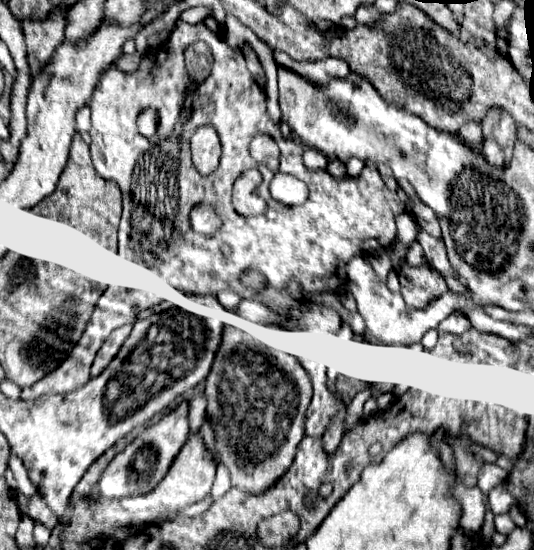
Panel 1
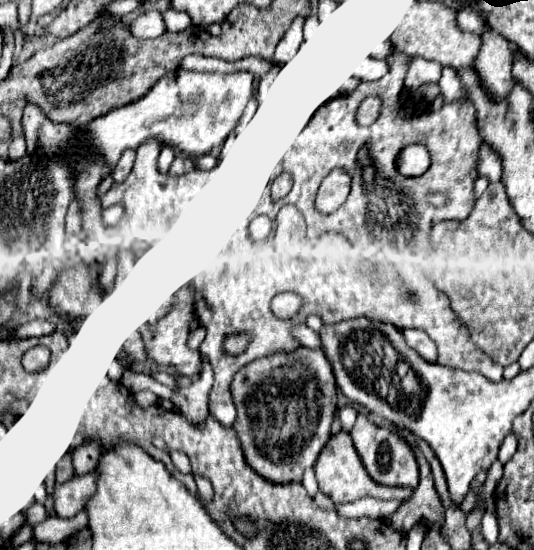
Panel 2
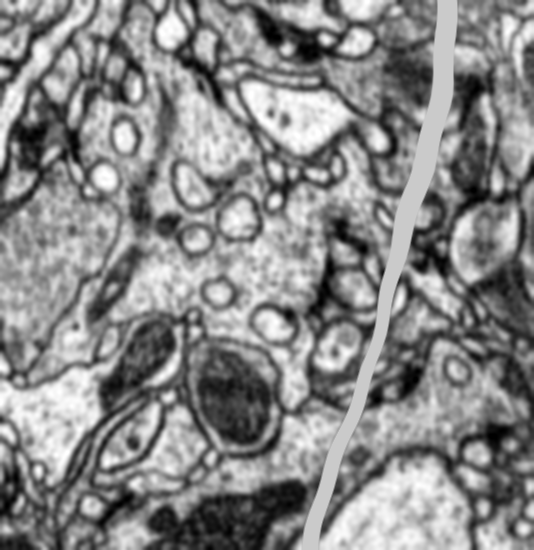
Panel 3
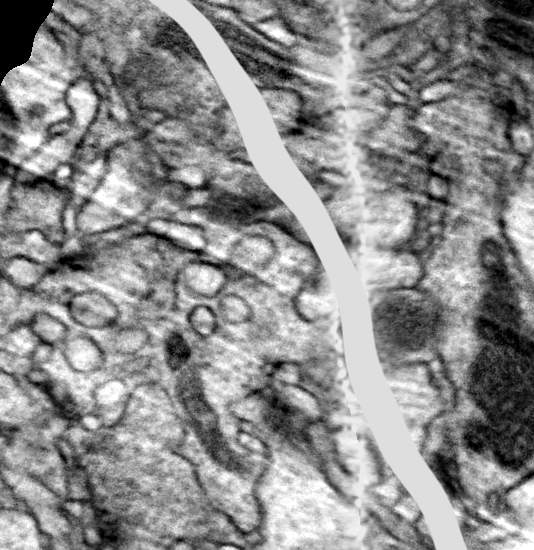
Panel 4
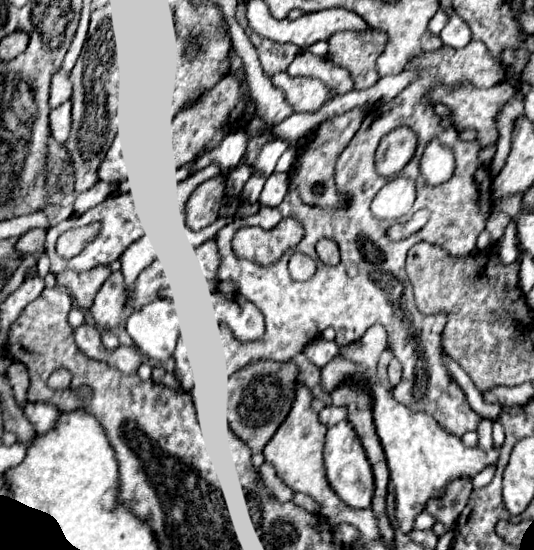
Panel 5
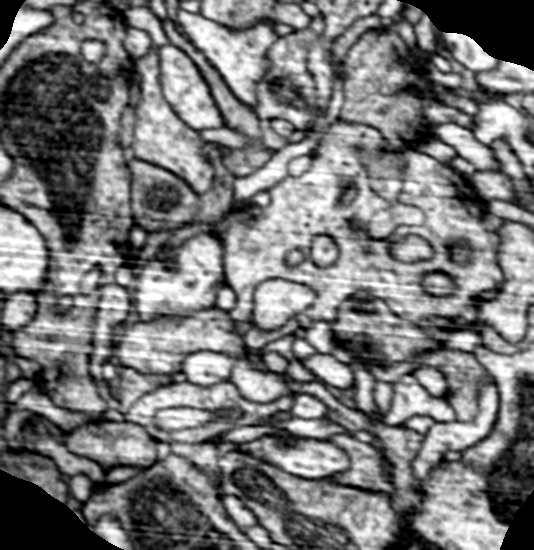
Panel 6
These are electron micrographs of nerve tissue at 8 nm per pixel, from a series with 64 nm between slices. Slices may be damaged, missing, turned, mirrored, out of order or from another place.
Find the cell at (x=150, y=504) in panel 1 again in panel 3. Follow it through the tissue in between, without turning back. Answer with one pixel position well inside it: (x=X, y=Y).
(x=178, y=448)

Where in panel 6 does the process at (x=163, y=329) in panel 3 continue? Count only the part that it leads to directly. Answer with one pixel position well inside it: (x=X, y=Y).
(x=239, y=57)

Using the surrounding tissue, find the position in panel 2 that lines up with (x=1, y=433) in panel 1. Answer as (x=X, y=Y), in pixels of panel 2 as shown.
(x=520, y=410)

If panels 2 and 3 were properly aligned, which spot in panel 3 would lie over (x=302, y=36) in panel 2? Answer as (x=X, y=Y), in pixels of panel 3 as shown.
(x=183, y=31)

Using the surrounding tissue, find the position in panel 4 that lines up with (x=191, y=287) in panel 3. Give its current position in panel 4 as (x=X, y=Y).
(x=244, y=349)

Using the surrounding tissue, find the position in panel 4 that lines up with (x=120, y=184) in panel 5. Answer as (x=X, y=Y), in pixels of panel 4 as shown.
(x=293, y=118)

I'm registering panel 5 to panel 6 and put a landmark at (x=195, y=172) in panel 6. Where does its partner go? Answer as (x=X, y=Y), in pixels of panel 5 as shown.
(x=301, y=397)

